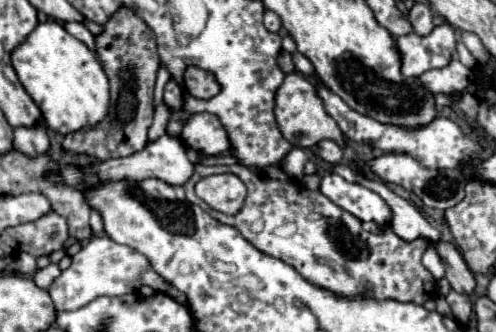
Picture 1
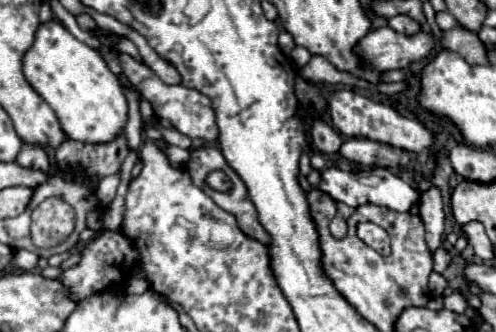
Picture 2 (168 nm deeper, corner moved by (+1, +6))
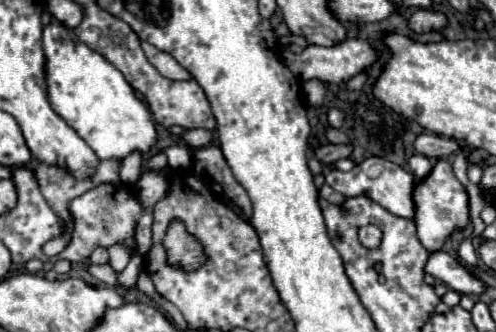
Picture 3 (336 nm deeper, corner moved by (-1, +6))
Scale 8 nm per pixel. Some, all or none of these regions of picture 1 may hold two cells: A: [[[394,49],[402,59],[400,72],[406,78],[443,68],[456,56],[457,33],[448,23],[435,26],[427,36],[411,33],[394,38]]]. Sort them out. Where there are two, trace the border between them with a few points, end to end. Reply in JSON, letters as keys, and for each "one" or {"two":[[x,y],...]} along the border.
{"A":"one"}

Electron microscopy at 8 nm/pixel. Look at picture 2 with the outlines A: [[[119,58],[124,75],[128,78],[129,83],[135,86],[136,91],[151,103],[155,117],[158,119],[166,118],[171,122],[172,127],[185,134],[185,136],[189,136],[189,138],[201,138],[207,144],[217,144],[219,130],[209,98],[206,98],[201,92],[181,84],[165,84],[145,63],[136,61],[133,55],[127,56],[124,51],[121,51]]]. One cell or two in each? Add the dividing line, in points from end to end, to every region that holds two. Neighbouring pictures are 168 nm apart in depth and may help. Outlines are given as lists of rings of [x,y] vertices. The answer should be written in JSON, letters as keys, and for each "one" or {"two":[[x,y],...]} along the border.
{"A":"one"}

